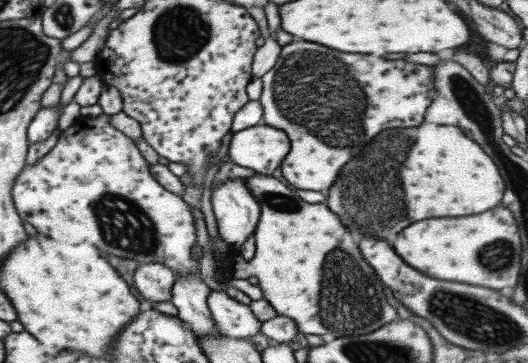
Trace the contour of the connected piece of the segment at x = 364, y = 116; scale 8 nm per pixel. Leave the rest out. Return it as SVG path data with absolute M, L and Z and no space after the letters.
M292 41L288 45L280 48L280 55L274 63L274 67L270 71L266 71L260 77L261 94L258 98L262 104L261 123L278 128L286 132L288 141L290 142L290 150L284 155L284 159L280 162L280 173L292 187L314 192L328 189L335 181L338 171L352 159L354 153L358 153L358 149L368 143L376 133L380 133L382 129L392 129L392 127L416 127L422 123L422 113L428 107L430 99L432 99L432 85L430 85L430 69L428 67L420 67L420 65L412 65L412 63L404 63L404 61L384 61L380 57L376 57L374 53L338 53L336 49L328 49L328 47L320 47L316 43L306 43L306 41Z

